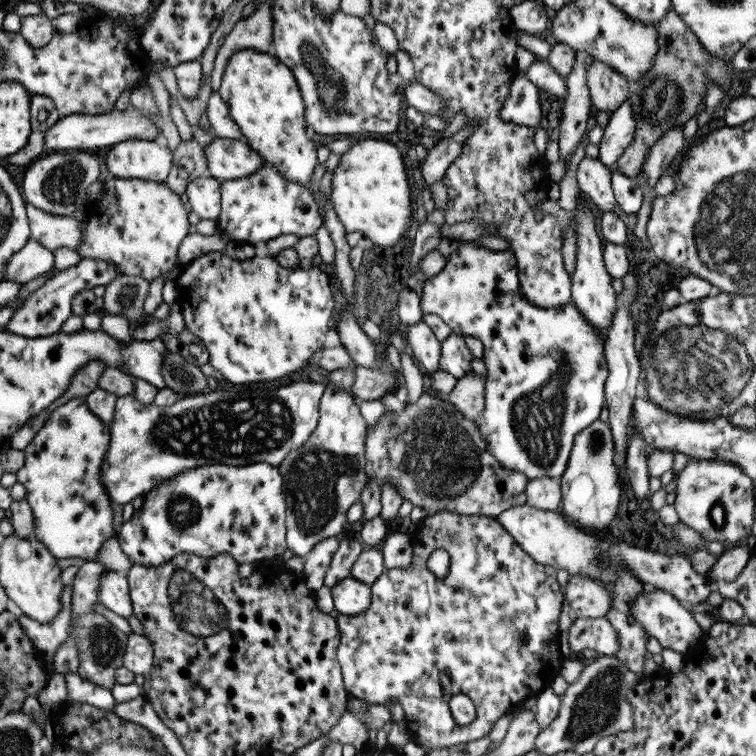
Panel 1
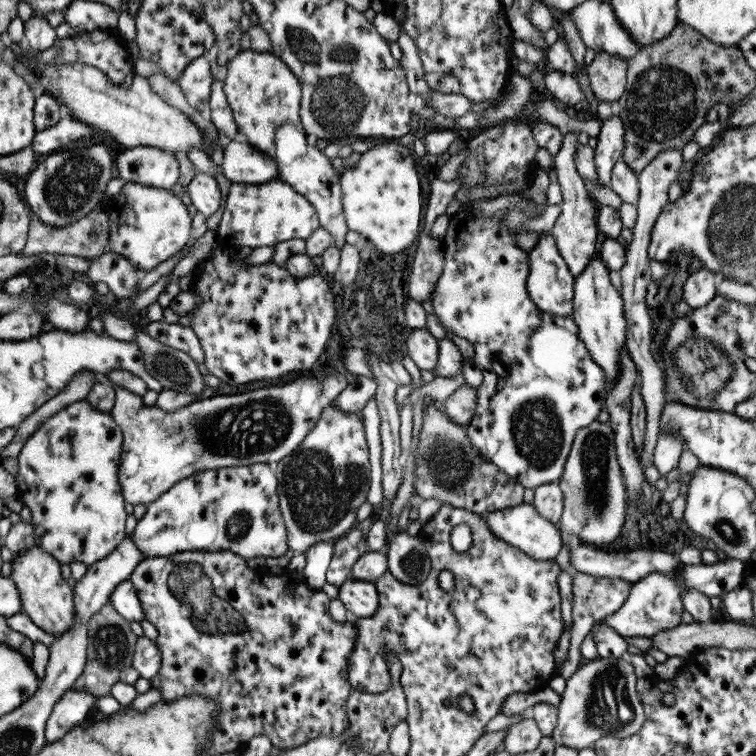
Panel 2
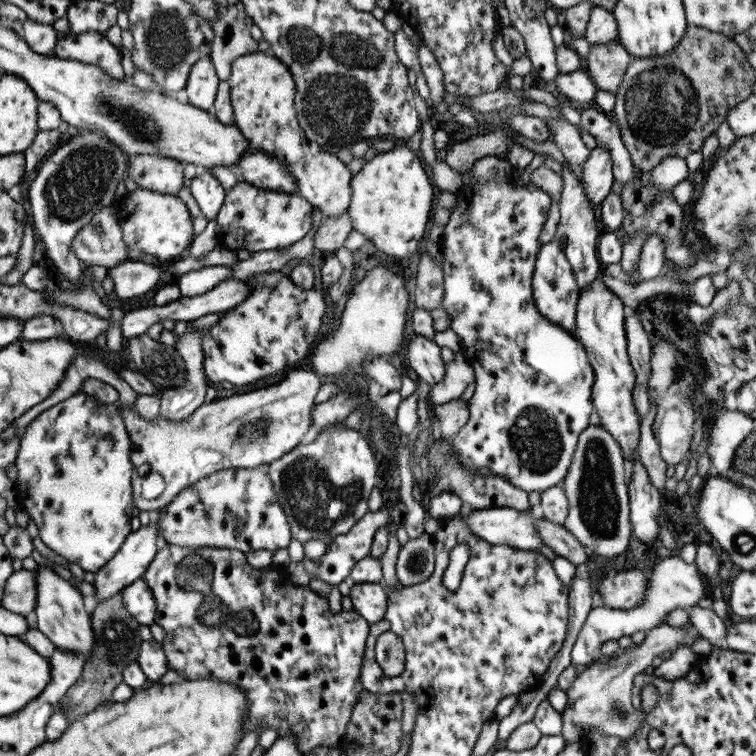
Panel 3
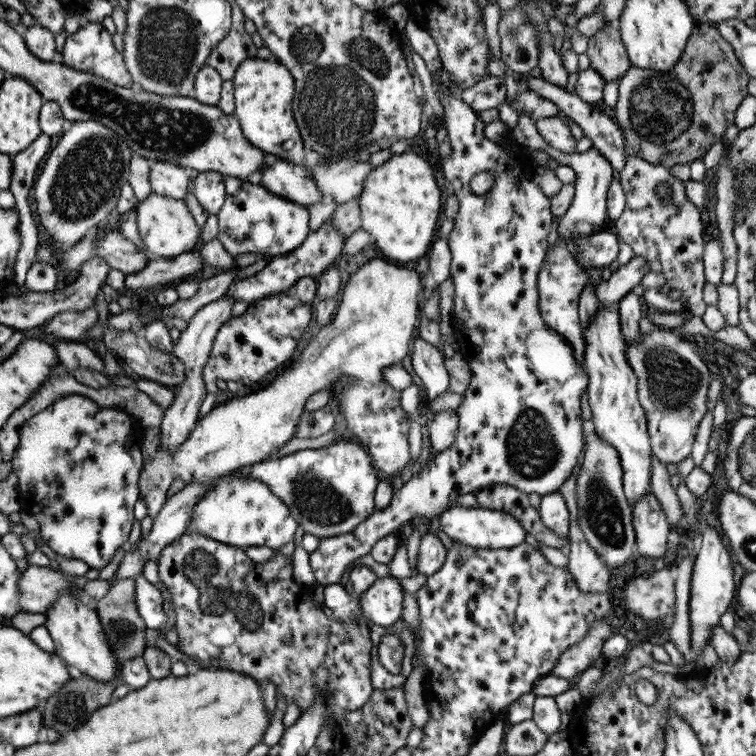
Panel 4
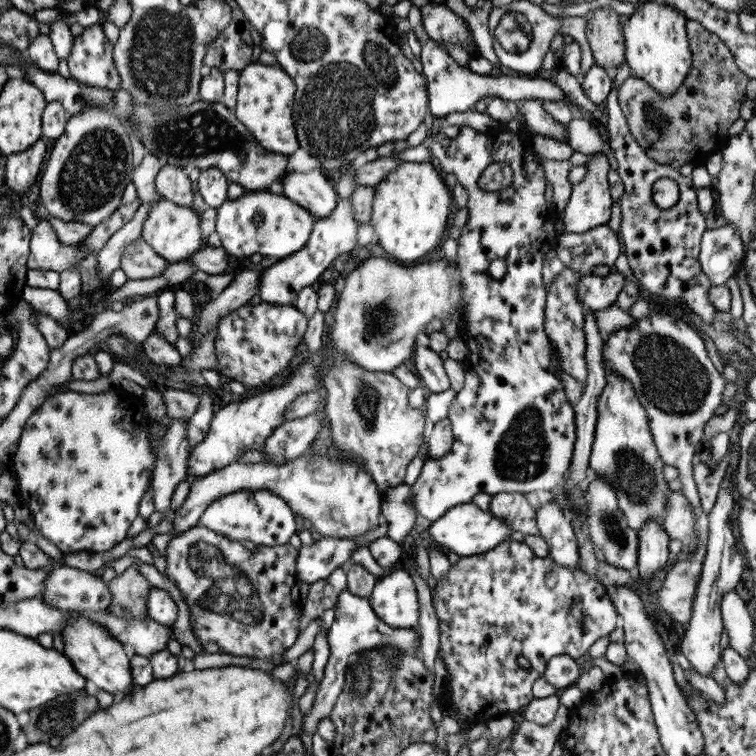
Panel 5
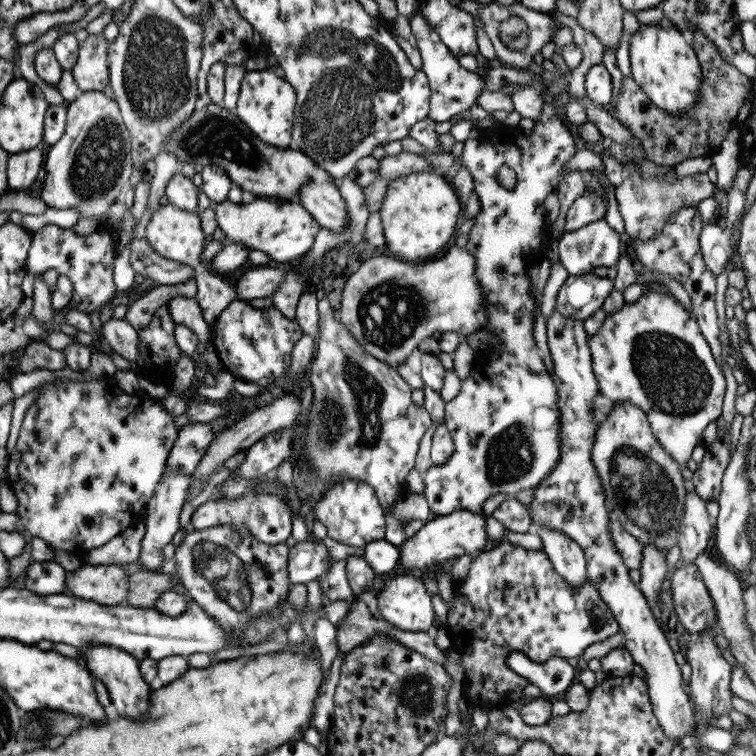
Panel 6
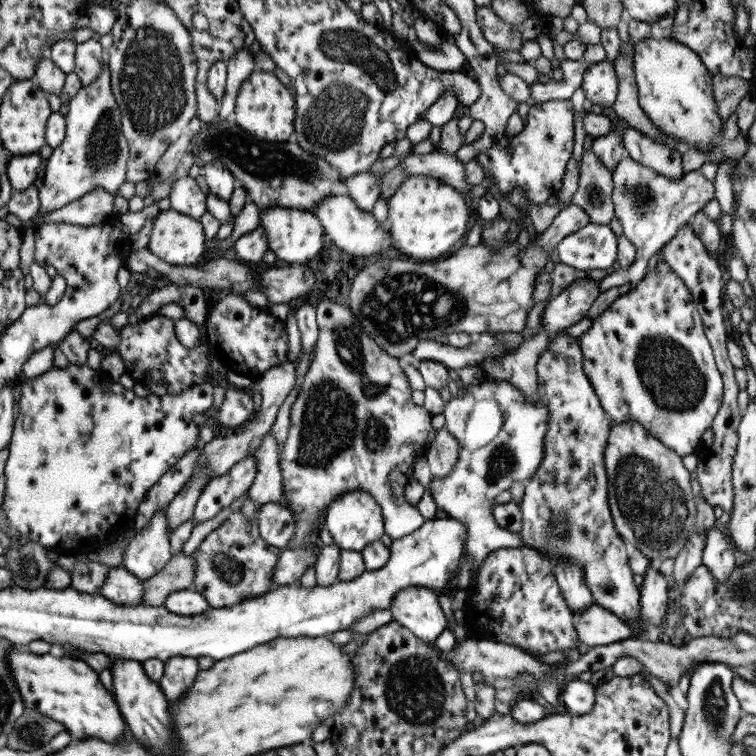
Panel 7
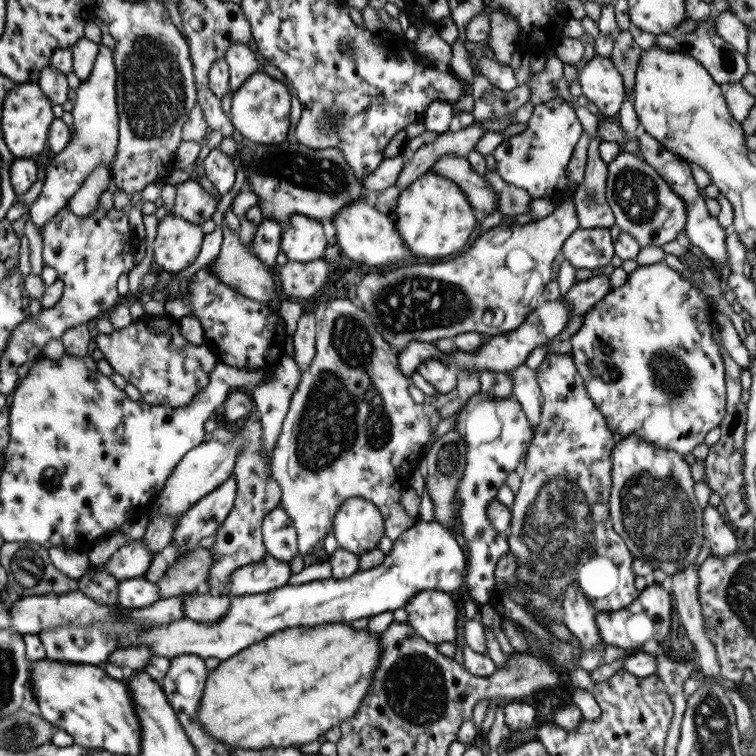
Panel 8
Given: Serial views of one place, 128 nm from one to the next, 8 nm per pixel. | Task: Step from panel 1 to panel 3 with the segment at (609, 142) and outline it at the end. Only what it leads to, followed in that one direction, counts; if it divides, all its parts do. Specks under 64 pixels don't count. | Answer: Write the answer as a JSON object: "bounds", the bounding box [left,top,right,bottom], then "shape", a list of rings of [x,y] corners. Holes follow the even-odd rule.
{"bounds":[581,146,613,210],"shape":[[[596,146],[589,151],[587,160],[581,167],[581,181],[587,204],[595,210],[611,192],[613,184],[612,162],[607,148]]]}

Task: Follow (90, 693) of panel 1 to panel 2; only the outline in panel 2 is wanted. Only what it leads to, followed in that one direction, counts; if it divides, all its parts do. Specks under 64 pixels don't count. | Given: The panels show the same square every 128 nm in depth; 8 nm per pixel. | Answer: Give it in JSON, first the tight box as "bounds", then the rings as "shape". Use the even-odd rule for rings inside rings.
{"bounds":[45,686,98,743],"shape":[[[71,686],[63,696],[57,699],[45,723],[46,743],[55,742],[63,737],[67,731],[71,730],[76,719],[83,720],[89,714],[89,709],[93,709],[98,697],[85,690],[75,690]]]}

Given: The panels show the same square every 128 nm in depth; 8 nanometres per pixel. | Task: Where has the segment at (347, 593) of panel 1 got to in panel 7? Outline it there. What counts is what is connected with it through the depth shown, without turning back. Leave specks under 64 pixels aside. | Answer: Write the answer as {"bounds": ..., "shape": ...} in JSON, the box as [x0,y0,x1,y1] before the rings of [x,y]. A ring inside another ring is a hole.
{"bounds":[388,586,448,642],"shape":[[[417,586],[395,592],[388,608],[392,620],[410,630],[413,636],[423,642],[434,642],[448,628],[437,596],[435,591]]]}

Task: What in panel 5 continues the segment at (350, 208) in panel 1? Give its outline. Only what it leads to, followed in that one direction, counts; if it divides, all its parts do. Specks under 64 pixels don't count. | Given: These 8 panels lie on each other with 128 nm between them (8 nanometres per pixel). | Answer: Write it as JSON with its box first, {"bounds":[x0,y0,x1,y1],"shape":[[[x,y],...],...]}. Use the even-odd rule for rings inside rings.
{"bounds":[369,162,453,261],"shape":[[[399,162],[399,166],[393,172],[383,176],[383,180],[373,186],[369,223],[373,227],[375,244],[379,244],[389,256],[393,256],[394,261],[417,260],[443,240],[443,232],[453,205],[451,191],[445,186],[442,173],[434,162]]]}

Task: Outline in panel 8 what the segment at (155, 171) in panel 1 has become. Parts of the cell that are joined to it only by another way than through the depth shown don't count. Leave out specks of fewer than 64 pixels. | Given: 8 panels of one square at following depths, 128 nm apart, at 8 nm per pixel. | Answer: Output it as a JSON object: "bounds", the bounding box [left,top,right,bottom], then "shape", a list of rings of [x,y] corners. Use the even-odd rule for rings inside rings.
{"bounds":[171,178,217,225],"shape":[[[188,178],[174,185],[173,206],[171,213],[180,216],[191,224],[200,225],[211,219],[211,214],[217,208],[217,199],[211,193],[203,190],[194,178]]]}

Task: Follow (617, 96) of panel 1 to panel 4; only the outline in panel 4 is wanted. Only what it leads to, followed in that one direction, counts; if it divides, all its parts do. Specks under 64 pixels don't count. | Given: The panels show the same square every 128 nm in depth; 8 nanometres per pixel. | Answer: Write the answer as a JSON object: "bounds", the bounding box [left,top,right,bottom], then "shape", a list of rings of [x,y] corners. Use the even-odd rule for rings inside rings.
{"bounds":[586,22,630,82],"shape":[[[606,22],[595,35],[587,38],[586,54],[589,67],[597,71],[605,82],[619,79],[630,67],[617,28]]]}

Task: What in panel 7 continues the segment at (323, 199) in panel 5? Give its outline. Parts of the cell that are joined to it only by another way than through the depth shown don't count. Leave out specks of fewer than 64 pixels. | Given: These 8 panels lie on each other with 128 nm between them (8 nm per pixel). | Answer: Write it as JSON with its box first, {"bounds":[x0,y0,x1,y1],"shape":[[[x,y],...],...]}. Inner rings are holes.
{"bounds":[311,195,393,256],"shape":[[[342,195],[327,196],[317,206],[311,208],[312,213],[319,219],[324,234],[331,237],[331,242],[351,256],[386,256],[393,250],[386,224],[377,223],[370,212],[362,211],[351,197]]]}

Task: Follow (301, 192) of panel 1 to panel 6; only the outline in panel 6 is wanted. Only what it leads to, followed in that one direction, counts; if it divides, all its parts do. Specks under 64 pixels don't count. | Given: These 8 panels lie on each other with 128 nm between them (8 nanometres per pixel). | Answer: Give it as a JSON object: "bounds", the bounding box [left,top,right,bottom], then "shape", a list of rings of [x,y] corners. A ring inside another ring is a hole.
{"bounds":[211,198,321,263],"shape":[[[256,198],[251,202],[223,202],[211,205],[217,227],[225,235],[225,241],[233,244],[243,244],[251,250],[261,250],[271,263],[287,262],[304,256],[312,248],[314,239],[321,234],[317,221],[296,201],[283,199]]]}

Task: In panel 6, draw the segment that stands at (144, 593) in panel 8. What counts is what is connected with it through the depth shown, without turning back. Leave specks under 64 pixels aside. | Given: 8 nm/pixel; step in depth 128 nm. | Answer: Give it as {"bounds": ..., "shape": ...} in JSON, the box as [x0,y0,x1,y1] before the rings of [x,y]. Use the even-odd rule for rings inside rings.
{"bounds":[63,564,128,606],"shape":[[[83,564],[77,571],[66,574],[66,586],[63,592],[83,599],[92,600],[105,606],[119,605],[127,596],[128,572],[120,568],[119,564],[109,566],[91,566]]]}

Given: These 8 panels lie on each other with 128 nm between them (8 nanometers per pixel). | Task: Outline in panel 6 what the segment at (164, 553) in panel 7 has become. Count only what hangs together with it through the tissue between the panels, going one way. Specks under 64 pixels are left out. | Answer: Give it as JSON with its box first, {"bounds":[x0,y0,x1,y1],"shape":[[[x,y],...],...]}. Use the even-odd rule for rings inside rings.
{"bounds":[139,472,190,571],"shape":[[[163,472],[159,478],[160,482],[154,490],[153,496],[145,505],[147,516],[144,518],[145,533],[139,542],[139,562],[141,562],[141,571],[156,571],[167,568],[168,566],[161,557],[161,548],[169,544],[171,537],[179,528],[179,514],[184,501],[186,500],[186,490],[190,482],[189,475],[181,475]]]}

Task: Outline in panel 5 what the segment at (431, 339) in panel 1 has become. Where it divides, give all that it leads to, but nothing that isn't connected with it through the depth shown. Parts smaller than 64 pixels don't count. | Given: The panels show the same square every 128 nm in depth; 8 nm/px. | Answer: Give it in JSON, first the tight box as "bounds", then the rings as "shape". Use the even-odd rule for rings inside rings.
{"bounds":[412,343,450,393],"shape":[[[415,343],[412,356],[414,360],[413,371],[419,377],[421,385],[428,388],[431,393],[450,388],[449,380],[438,353],[433,352],[423,344]]]}

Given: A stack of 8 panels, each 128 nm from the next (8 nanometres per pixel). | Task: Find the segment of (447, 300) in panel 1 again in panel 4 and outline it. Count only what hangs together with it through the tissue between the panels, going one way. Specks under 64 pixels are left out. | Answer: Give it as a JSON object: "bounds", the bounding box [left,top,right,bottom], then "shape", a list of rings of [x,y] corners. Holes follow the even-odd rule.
{"bounds":[309,19,588,585],"shape":[[[411,19],[403,26],[404,33],[410,46],[412,47],[412,52],[416,52],[423,59],[429,74],[431,74],[432,84],[439,85],[439,89],[435,91],[437,97],[443,107],[443,123],[444,130],[446,131],[446,137],[450,142],[451,153],[448,156],[441,158],[441,170],[443,172],[444,180],[447,180],[451,186],[453,186],[453,195],[455,195],[458,200],[458,211],[453,218],[453,226],[449,232],[449,237],[447,238],[447,245],[450,252],[450,265],[449,265],[449,277],[453,283],[453,314],[454,317],[451,319],[451,333],[452,340],[450,346],[459,352],[463,358],[468,361],[469,370],[471,375],[469,376],[469,385],[467,389],[462,392],[463,399],[461,403],[455,409],[457,412],[457,429],[455,429],[454,442],[445,451],[439,452],[436,455],[431,455],[428,460],[427,465],[421,468],[417,474],[412,475],[403,486],[401,485],[398,490],[396,490],[391,498],[390,504],[385,509],[376,509],[369,519],[363,520],[353,528],[353,530],[332,537],[325,537],[324,539],[319,539],[319,545],[312,552],[309,553],[309,567],[311,570],[311,575],[314,577],[314,583],[319,585],[337,585],[340,582],[341,575],[345,569],[349,568],[355,560],[363,556],[363,554],[369,553],[371,547],[379,538],[383,536],[391,535],[393,531],[397,531],[398,528],[403,524],[403,522],[411,521],[411,519],[419,516],[431,519],[438,515],[441,515],[446,507],[453,505],[454,501],[463,494],[471,493],[475,490],[483,490],[493,484],[511,486],[524,492],[525,494],[530,494],[534,492],[540,496],[545,494],[555,492],[561,485],[565,483],[565,480],[573,473],[577,461],[582,449],[582,430],[581,424],[583,420],[581,419],[581,410],[579,410],[580,396],[582,392],[586,391],[588,383],[588,374],[586,369],[581,365],[577,364],[577,360],[573,358],[573,348],[557,334],[554,330],[551,330],[540,317],[537,296],[537,272],[543,264],[543,258],[545,258],[547,248],[547,235],[549,230],[551,230],[551,212],[549,210],[549,199],[541,192],[541,189],[535,184],[535,181],[531,180],[532,173],[535,168],[539,168],[541,164],[535,162],[535,156],[533,152],[537,150],[528,150],[521,145],[513,145],[510,141],[510,135],[507,135],[503,140],[493,141],[487,139],[483,135],[483,122],[478,121],[477,114],[474,113],[467,104],[463,103],[459,98],[452,98],[442,87],[443,84],[437,84],[439,78],[437,78],[437,71],[439,71],[440,60],[438,57],[438,52],[436,45],[430,38],[430,35],[416,22]],[[482,170],[492,171],[495,180],[493,186],[490,188],[489,192],[482,195],[476,195],[469,189],[469,180],[472,176],[475,176],[477,172]]]}

